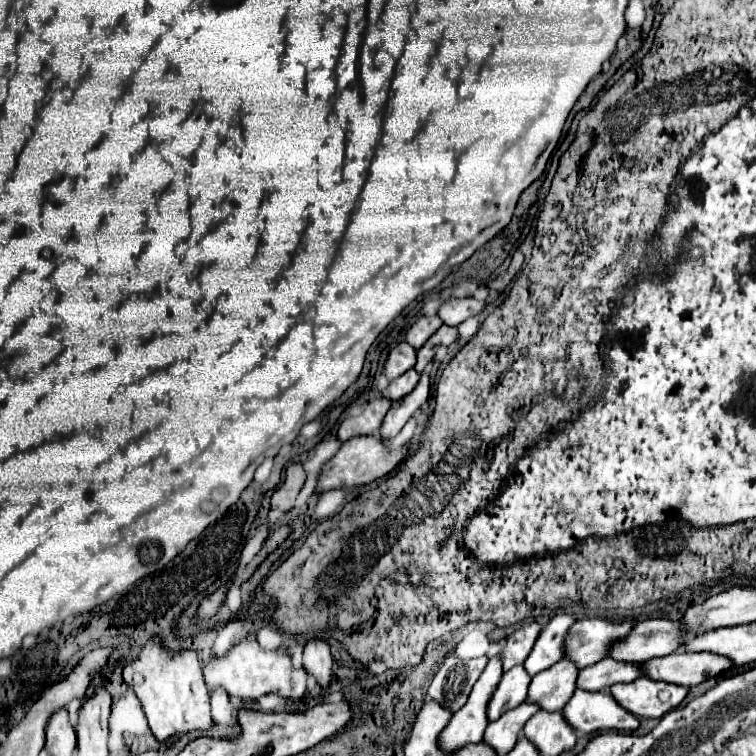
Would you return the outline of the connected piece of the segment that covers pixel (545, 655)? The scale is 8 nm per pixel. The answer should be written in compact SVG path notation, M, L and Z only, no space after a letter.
M557 614L551 618L551 622L541 630L529 658L525 660L525 670L531 672L531 676L535 676L541 670L547 670L549 666L553 666L555 662L559 662L563 658L563 638L565 632L569 630L569 626L573 624L573 616L569 614Z

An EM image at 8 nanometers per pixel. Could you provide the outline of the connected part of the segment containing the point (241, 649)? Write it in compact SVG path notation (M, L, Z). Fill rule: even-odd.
M245 638L241 644L233 646L227 658L213 658L209 668L205 668L205 682L211 692L223 688L229 696L253 702L263 694L279 694L281 698L299 702L307 692L307 673L304 668L295 669L287 654L265 652L259 648L257 640Z

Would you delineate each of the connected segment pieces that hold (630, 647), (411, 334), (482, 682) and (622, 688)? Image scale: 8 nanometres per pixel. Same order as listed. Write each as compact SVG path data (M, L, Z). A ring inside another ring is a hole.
M645 620L631 628L627 638L611 644L609 658L619 662L641 664L655 656L667 656L685 642L681 622L673 620Z
M421 316L417 318L417 322L407 330L407 342L413 346L413 348L421 348L425 344L425 340L437 332L441 328L441 318L439 316Z
M495 656L485 666L481 678L475 682L465 708L455 712L447 728L443 728L443 732L439 734L441 752L457 752L459 748L463 748L463 744L479 744L479 740L483 740L483 732L489 724L485 708L501 676L501 660L499 656Z
M641 676L635 682L613 684L609 692L619 702L619 706L635 716L661 718L669 710L677 708L689 690L685 686L655 682Z

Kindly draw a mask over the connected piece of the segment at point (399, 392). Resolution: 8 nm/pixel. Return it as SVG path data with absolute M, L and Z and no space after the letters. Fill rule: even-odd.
M411 368L411 370L407 370L403 376L395 378L395 380L383 390L383 396L389 398L389 400L399 400L399 398L407 396L407 394L415 388L417 382L419 382L419 374L417 374L415 368Z

